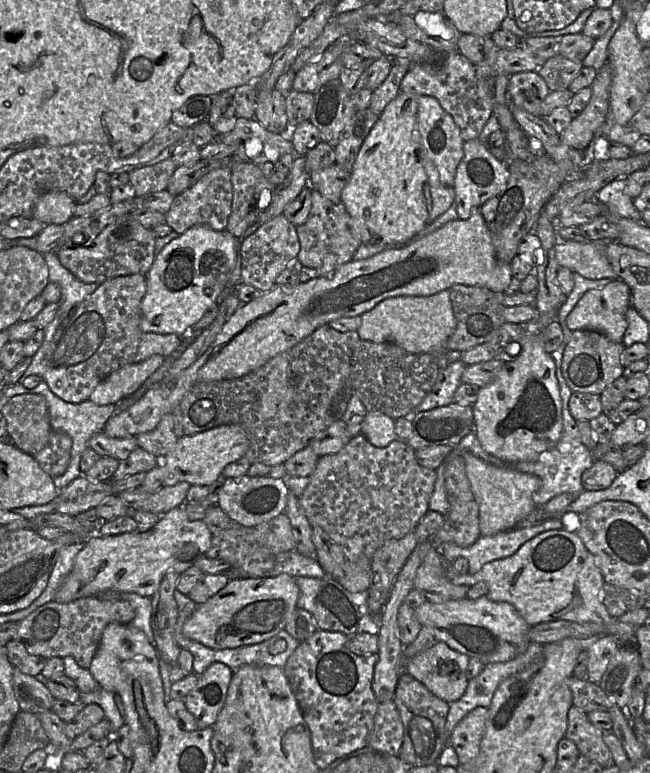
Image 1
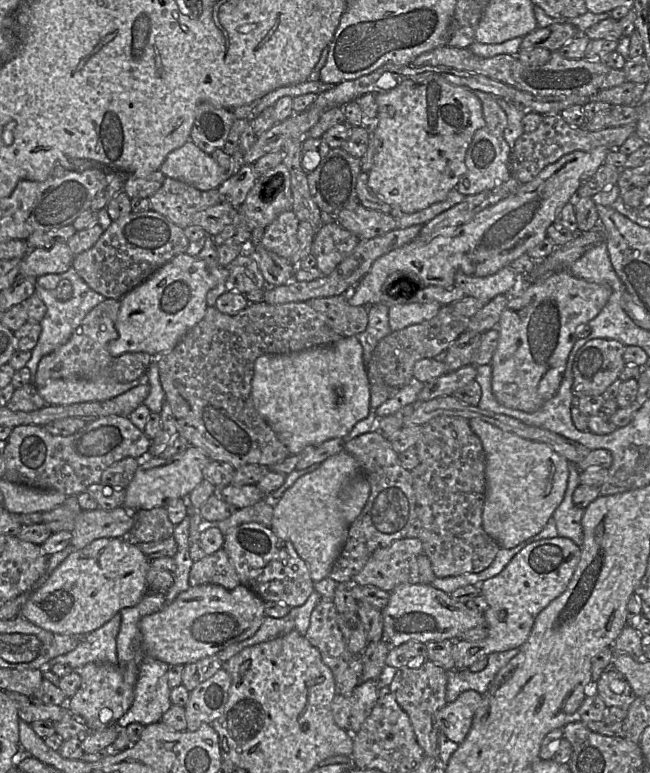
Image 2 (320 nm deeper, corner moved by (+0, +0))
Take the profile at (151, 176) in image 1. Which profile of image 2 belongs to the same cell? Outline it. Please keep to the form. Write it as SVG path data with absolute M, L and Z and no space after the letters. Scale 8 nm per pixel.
M170 177L165 178L161 188L149 199L152 210L183 229L192 225L197 212L221 203L218 189L202 191Z

